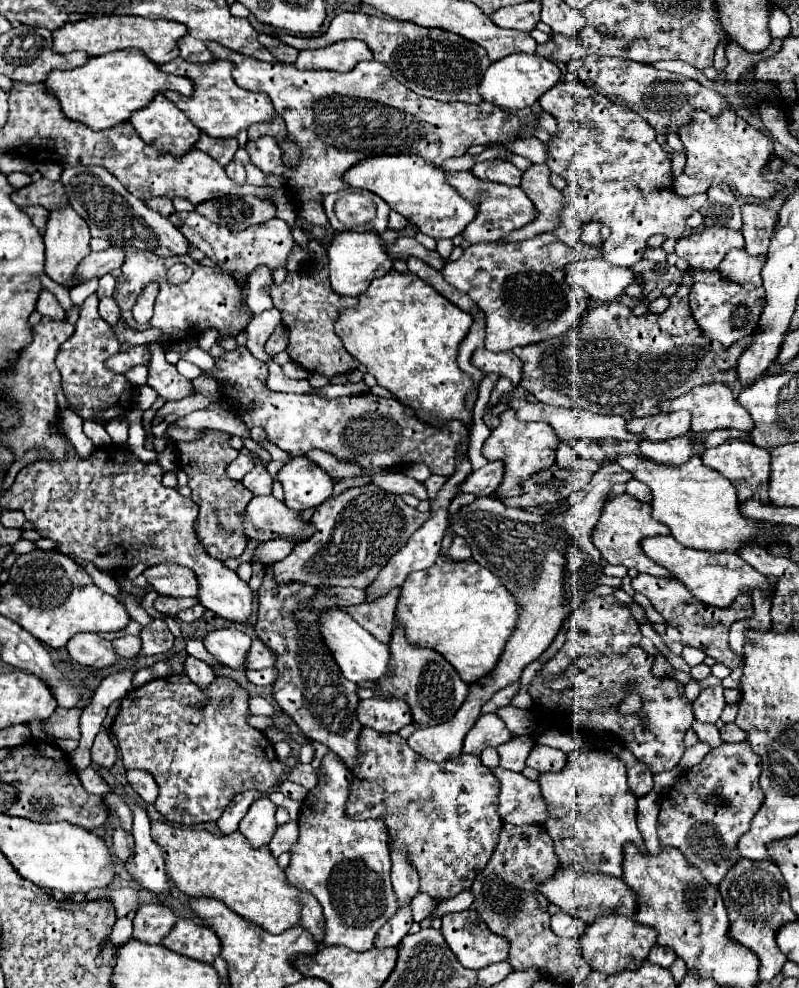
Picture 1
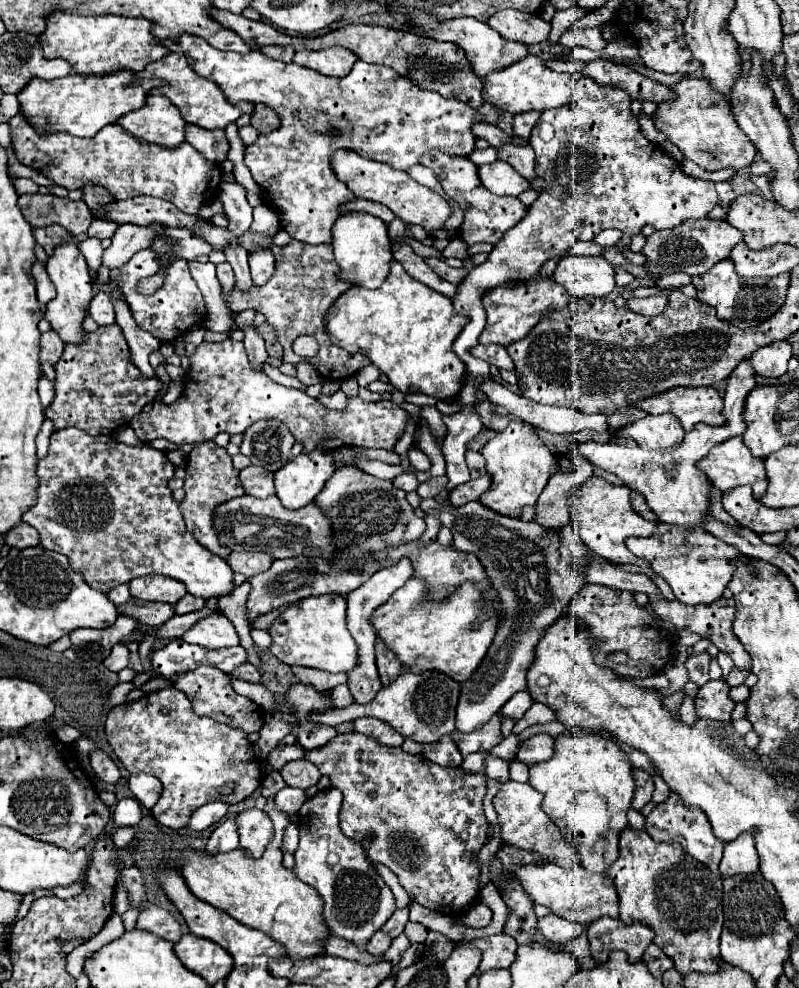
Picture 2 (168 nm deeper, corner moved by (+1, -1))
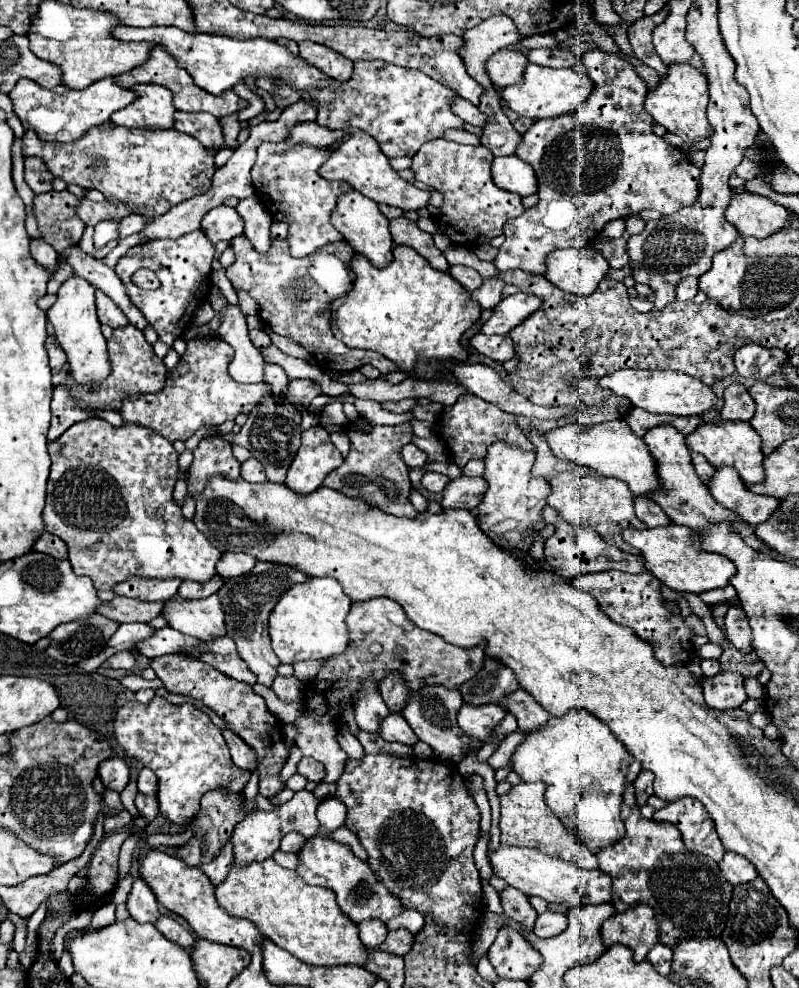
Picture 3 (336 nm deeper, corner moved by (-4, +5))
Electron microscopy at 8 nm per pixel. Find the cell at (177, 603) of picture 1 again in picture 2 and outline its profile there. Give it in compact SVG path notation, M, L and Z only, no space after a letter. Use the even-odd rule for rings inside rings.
M131 598L125 608L119 610L121 614L125 612L127 616L133 616L137 622L147 624L147 626L161 626L169 618L175 616L175 606L165 604L165 602L141 602Z

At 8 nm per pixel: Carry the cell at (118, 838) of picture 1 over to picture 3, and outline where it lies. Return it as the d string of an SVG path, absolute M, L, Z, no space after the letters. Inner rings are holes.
M142 878L134 882L126 906L130 916L140 924L156 924L160 918L160 906L156 902L156 896L152 896L152 890L142 882Z

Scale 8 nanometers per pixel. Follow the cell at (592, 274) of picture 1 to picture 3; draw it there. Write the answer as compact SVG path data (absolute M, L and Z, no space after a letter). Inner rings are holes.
M566 248L550 252L544 278L564 292L590 296L608 270L608 262L592 248Z

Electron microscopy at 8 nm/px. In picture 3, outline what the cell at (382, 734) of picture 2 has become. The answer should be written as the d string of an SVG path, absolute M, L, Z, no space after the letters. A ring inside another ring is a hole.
M390 714L382 722L380 736L386 742L400 742L400 744L406 744L406 746L414 746L418 742L418 736L412 732L408 722L400 714Z

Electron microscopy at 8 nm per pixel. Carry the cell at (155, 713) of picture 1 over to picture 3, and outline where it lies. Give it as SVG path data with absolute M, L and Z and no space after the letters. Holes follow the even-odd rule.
M156 696L150 704L130 702L122 706L114 720L114 734L128 756L140 760L158 776L158 804L160 814L174 824L190 822L200 798L216 788L228 788L240 794L250 778L248 770L240 770L232 758L226 740L212 720L192 704L174 706Z

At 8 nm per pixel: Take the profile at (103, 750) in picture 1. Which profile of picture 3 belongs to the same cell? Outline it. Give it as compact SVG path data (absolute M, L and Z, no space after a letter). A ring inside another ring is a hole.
M120 758L104 760L98 768L98 774L100 774L100 780L102 780L104 788L108 788L108 790L122 792L128 784L128 766Z

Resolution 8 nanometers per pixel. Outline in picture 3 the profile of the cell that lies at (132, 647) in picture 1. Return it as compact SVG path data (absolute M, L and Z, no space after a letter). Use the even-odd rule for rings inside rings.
M118 652L102 664L102 668L114 668L114 670L130 670L132 666L134 666L134 654L132 652Z

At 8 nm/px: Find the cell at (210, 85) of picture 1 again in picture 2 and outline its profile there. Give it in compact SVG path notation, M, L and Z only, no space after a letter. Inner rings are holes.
M171 52L165 58L161 58L157 62L151 62L145 70L137 72L137 76L139 78L161 78L161 80L165 80L167 86L155 88L155 90L151 90L151 94L167 96L181 110L181 116L187 124L195 124L195 126L201 126L201 128L207 128L207 130L223 130L223 128L227 128L227 124L235 122L239 116L251 114L253 106L255 106L251 102L231 104L229 98L225 96L225 92L221 90L221 86L217 86L209 78L203 78L203 76L195 74L195 70L189 64L185 54Z

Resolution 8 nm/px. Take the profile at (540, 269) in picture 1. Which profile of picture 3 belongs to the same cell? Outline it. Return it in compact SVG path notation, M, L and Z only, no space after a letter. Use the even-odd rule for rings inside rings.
M516 292L502 300L494 312L492 318L488 318L480 332L484 334L508 334L512 328L516 328L520 322L524 322L536 308L540 308L542 300L524 292Z

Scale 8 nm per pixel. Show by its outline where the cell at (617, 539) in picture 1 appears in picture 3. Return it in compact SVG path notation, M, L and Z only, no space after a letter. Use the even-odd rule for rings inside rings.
M534 429L526 432L528 440L536 446L536 462L532 466L532 476L540 476L546 478L552 492L546 498L548 506L552 506L566 522L574 524L574 526L590 526L594 528L608 544L614 544L616 548L630 552L630 554L638 554L636 548L632 548L630 544L626 544L620 536L620 528L634 527L638 529L646 528L646 525L640 521L635 523L637 518L632 506L634 494L630 492L630 488L618 480L618 478L608 478L608 476L598 476L596 472L592 472L590 468L572 464L568 460L560 460L552 454L552 450L548 448L546 440L540 436L540 433ZM626 518L630 518L630 525L626 524ZM634 522L634 523L633 523ZM625 526L625 527L624 527Z

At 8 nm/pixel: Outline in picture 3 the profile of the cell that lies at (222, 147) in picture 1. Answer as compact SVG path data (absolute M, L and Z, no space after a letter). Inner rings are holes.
M176 112L174 114L174 130L184 132L200 140L204 148L222 148L224 146L224 136L218 120L210 114L198 112L198 114L188 114L188 112Z

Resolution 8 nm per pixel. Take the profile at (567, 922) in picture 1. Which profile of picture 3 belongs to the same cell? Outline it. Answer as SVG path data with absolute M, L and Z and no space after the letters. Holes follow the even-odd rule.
M544 912L538 916L536 926L534 926L534 934L538 938L554 938L558 934L562 934L566 930L566 916L564 914L556 914L556 912Z

